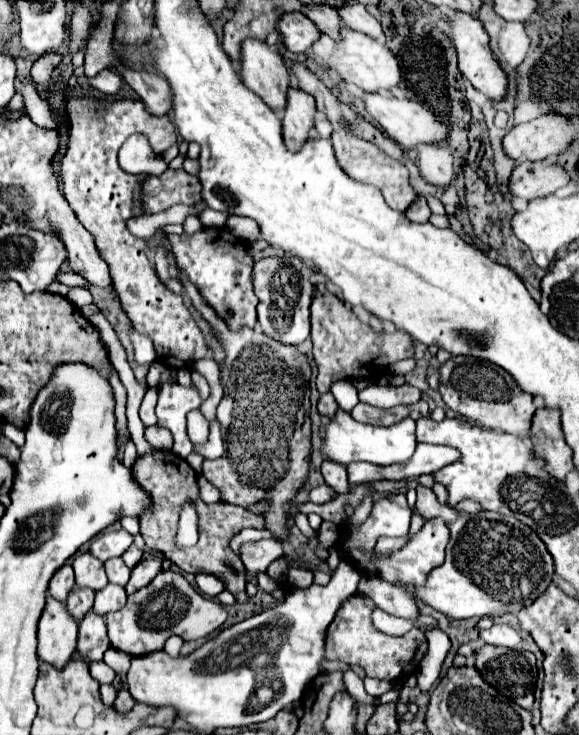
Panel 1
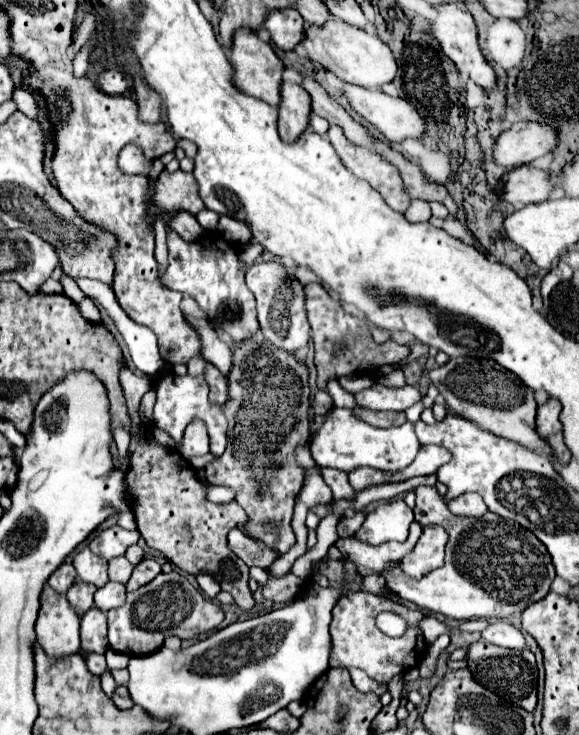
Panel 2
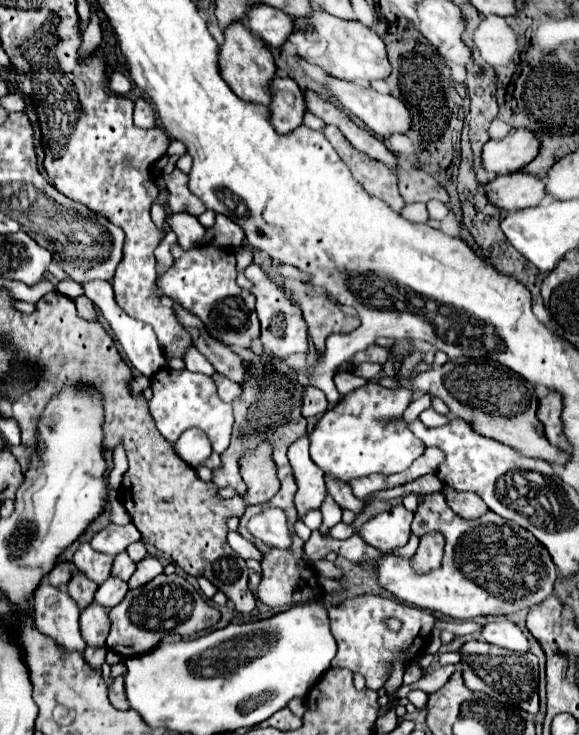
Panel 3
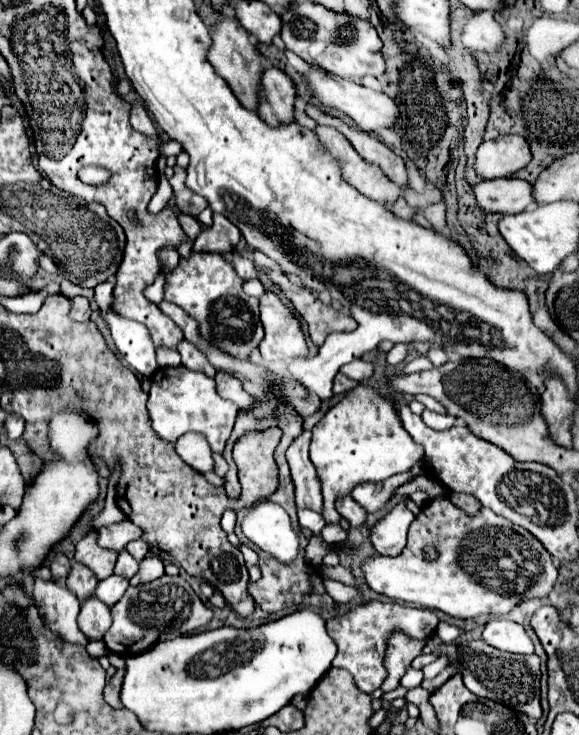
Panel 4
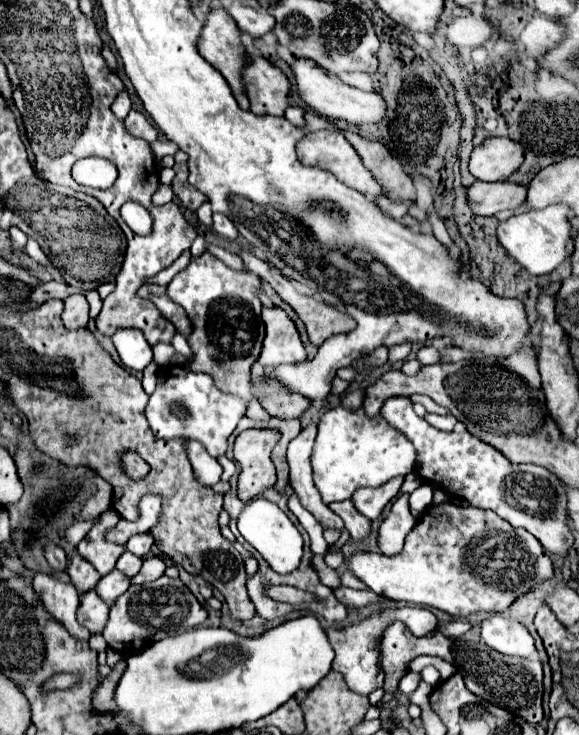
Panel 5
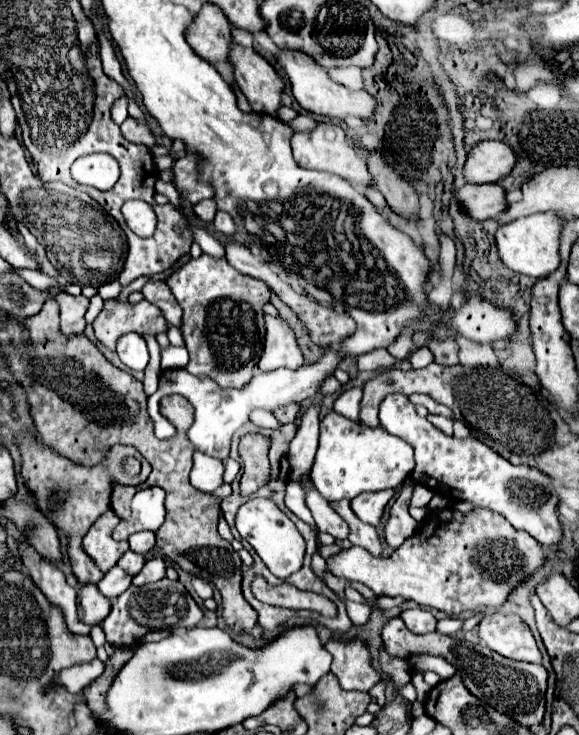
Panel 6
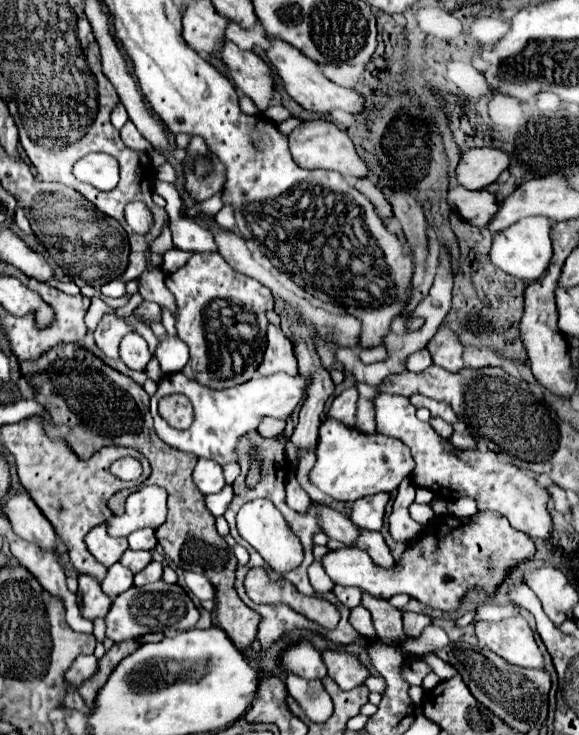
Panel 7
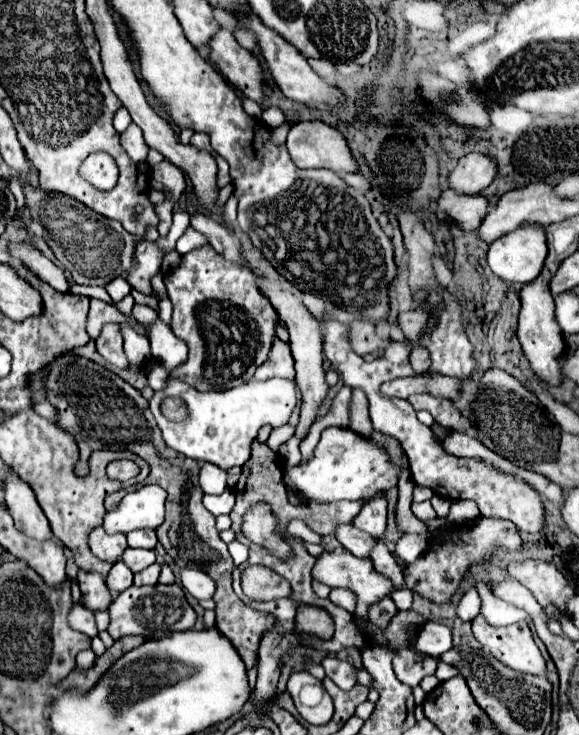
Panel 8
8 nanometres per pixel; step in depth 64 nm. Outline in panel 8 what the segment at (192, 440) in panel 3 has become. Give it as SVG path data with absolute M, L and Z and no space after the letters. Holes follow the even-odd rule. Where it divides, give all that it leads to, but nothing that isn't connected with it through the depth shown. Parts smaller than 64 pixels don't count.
M204 462L200 468L200 486L206 494L222 494L226 490L226 470L220 470L214 464Z

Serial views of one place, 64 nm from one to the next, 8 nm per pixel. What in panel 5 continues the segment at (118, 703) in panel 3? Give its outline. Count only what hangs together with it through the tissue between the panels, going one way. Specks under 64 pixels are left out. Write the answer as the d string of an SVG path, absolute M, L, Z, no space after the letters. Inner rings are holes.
M122 658L122 660L112 668L112 672L110 672L106 678L100 680L98 688L94 690L94 700L92 700L94 712L102 712L102 714L104 714L104 712L114 712L116 704L114 704L112 694L114 694L114 688L116 688L116 684L118 684L124 668L126 668L126 658Z

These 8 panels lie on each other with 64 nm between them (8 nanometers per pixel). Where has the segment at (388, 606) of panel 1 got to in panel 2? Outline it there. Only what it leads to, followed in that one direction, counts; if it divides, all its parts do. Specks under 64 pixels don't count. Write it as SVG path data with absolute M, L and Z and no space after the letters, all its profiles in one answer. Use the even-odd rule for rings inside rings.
M366 576L364 578L364 586L366 586L364 590L366 592L372 592L372 594L382 594L382 590L386 588L382 576Z

